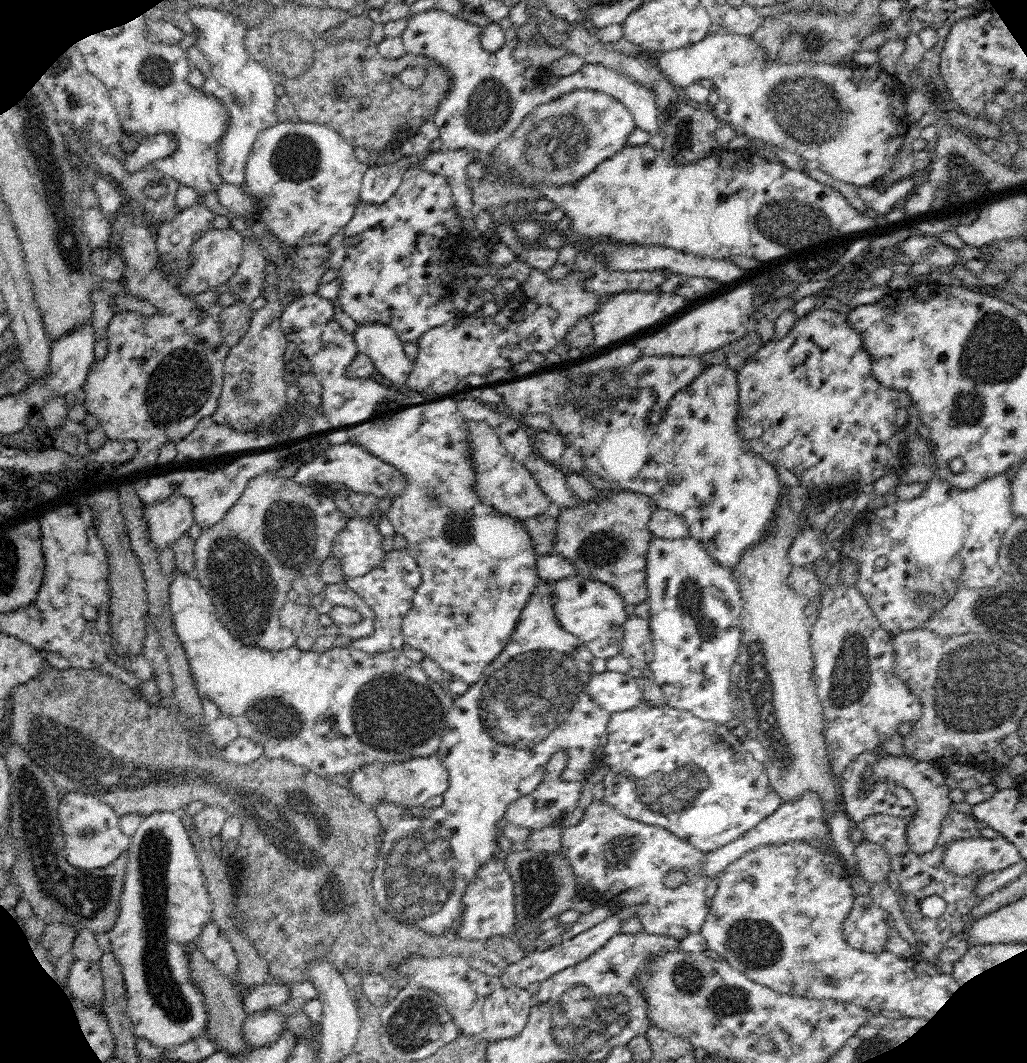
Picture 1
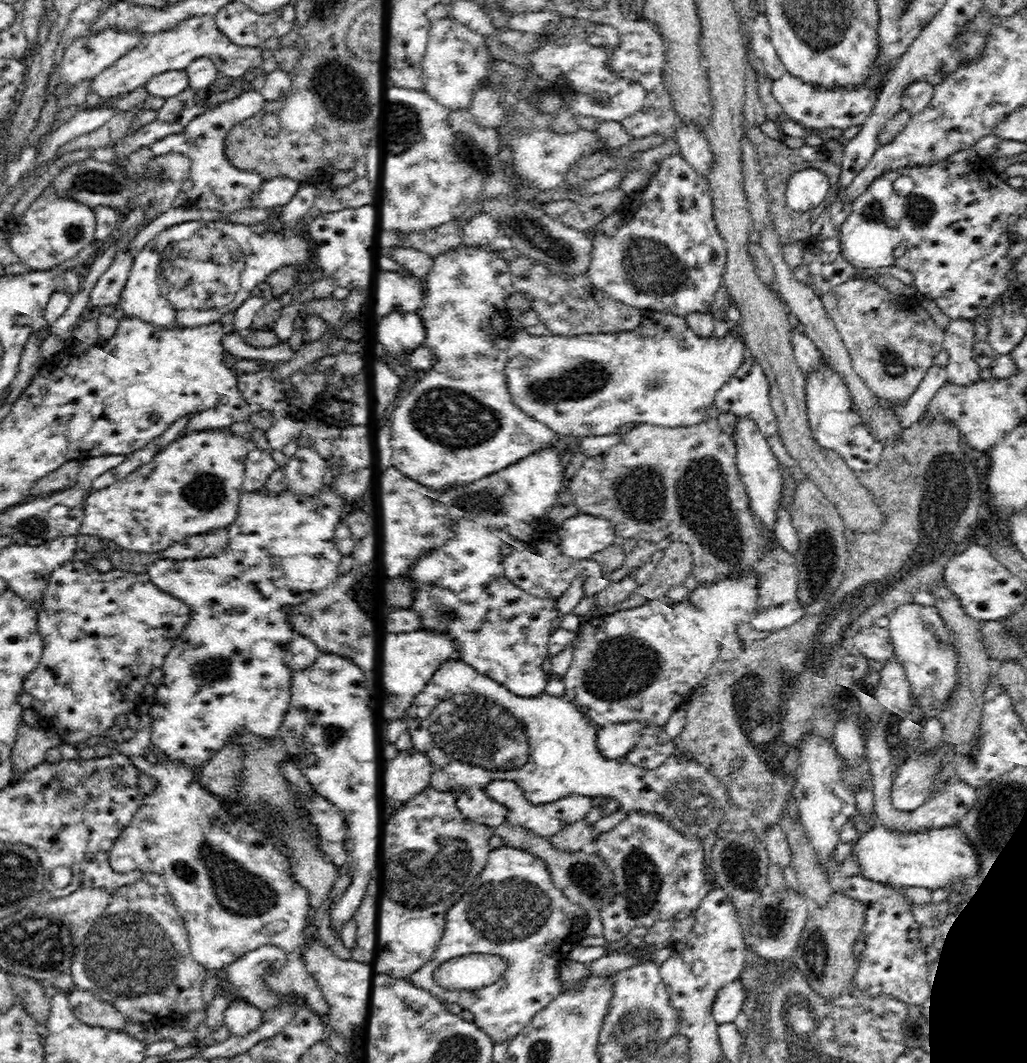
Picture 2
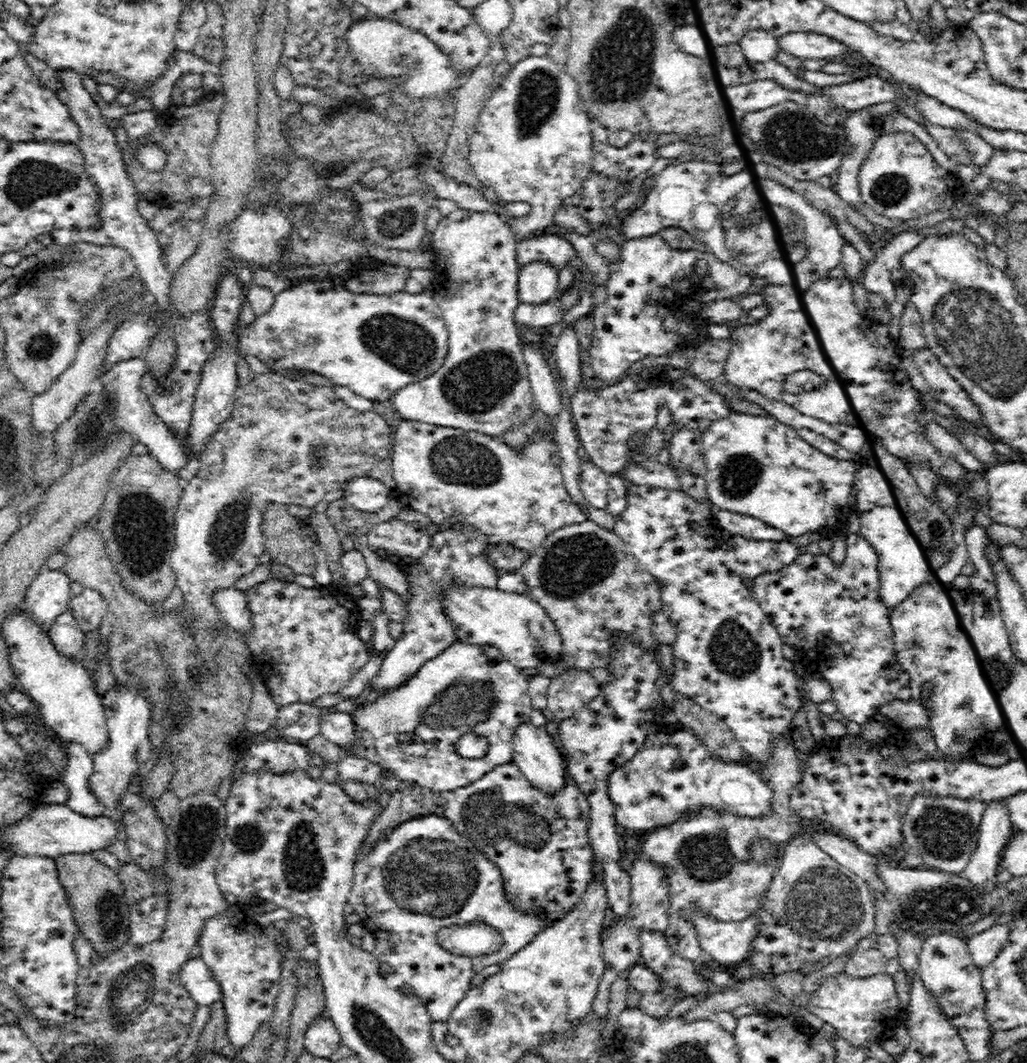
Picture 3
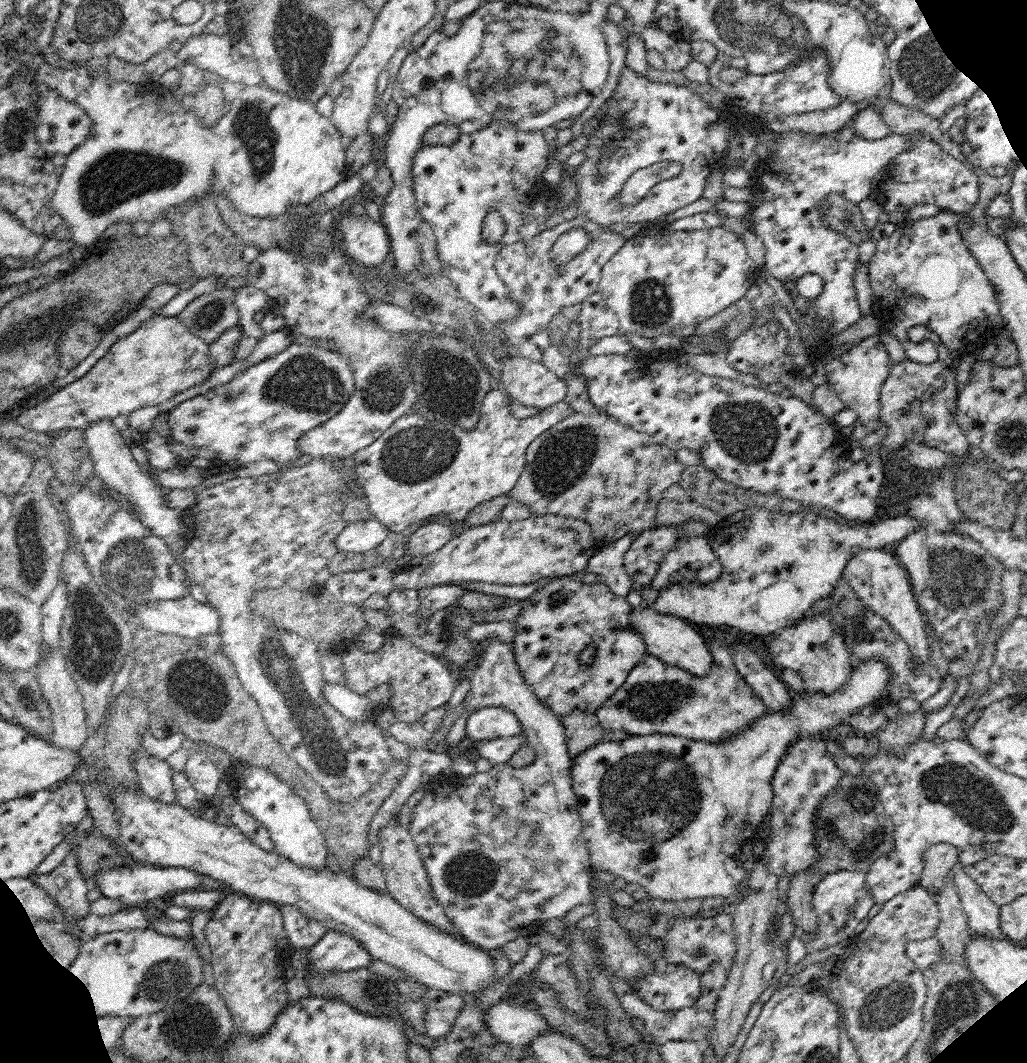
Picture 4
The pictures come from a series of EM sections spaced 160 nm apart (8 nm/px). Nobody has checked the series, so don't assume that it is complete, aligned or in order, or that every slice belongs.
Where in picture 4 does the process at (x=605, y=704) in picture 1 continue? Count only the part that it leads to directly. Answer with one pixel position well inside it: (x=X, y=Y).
(x=681, y=642)

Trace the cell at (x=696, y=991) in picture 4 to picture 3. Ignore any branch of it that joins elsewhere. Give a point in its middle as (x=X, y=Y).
(x=322, y=1039)

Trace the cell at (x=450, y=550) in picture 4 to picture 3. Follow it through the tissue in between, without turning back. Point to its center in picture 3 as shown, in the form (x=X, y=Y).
(x=518, y=626)

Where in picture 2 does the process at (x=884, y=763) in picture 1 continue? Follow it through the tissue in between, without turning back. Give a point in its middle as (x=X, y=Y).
(x=241, y=1017)

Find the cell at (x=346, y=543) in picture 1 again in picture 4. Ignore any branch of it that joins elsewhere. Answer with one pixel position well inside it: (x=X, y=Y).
(x=359, y=537)

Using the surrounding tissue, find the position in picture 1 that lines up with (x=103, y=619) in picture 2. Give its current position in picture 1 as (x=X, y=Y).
(x=804, y=392)

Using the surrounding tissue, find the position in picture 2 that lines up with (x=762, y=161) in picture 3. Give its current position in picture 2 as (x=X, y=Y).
(x=190, y=198)

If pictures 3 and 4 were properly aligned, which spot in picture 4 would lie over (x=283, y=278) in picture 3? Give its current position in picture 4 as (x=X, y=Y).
(x=147, y=411)

